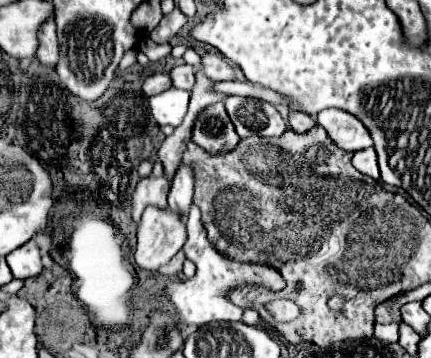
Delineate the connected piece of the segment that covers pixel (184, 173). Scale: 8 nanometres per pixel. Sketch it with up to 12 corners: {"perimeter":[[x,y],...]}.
{"perimeter":[[179,166],[171,190],[171,212],[187,218],[193,198],[191,168]]}

